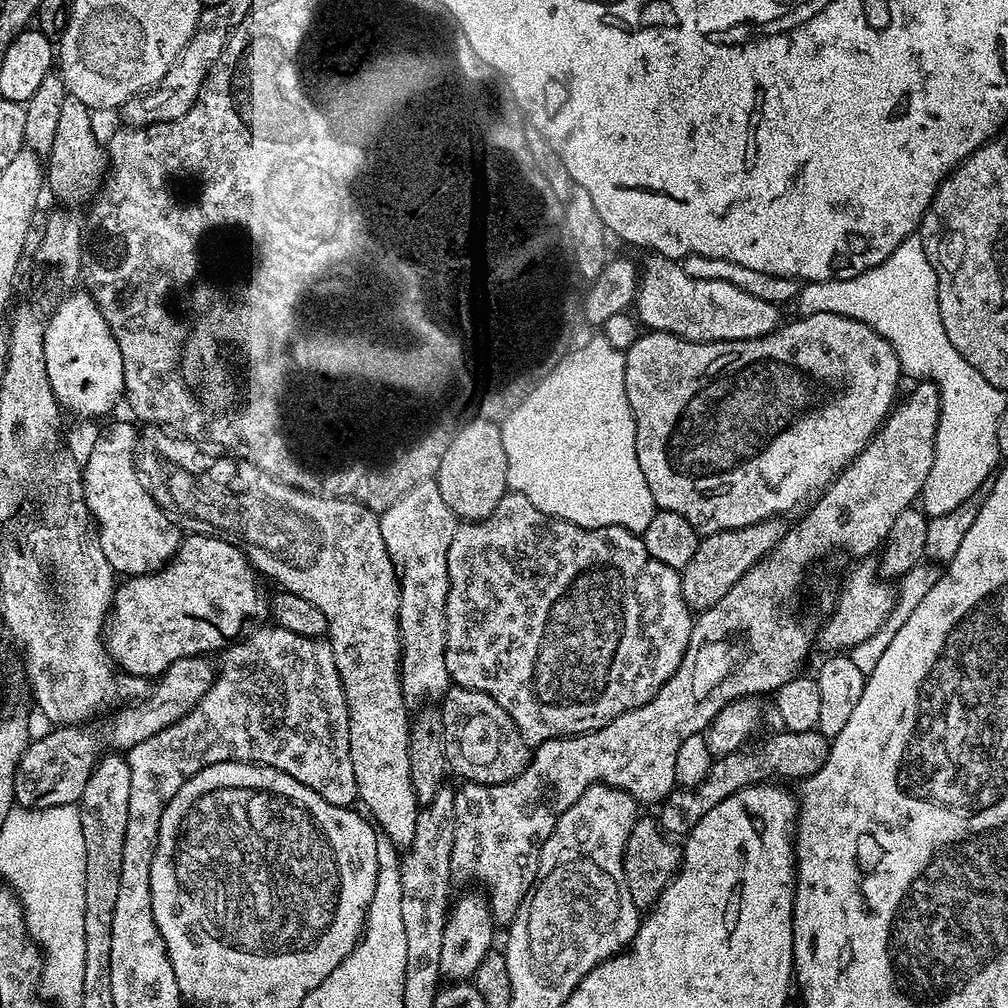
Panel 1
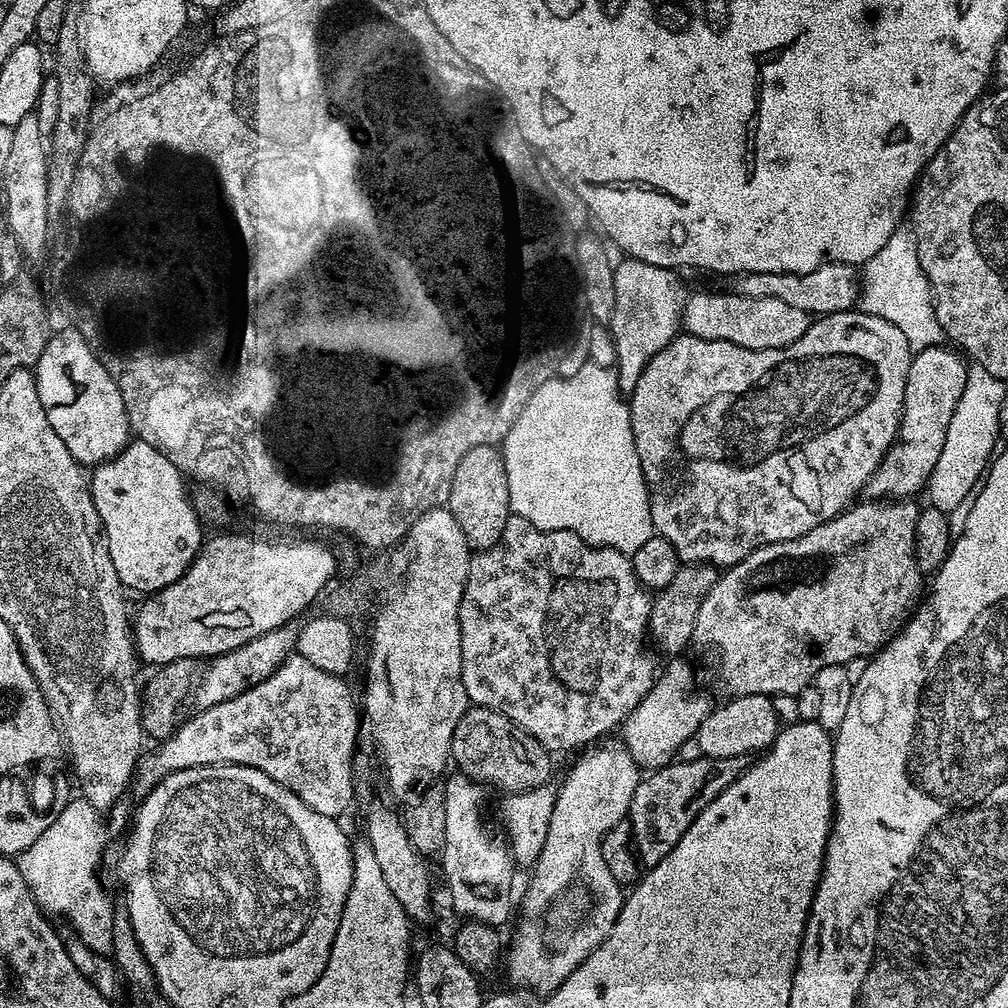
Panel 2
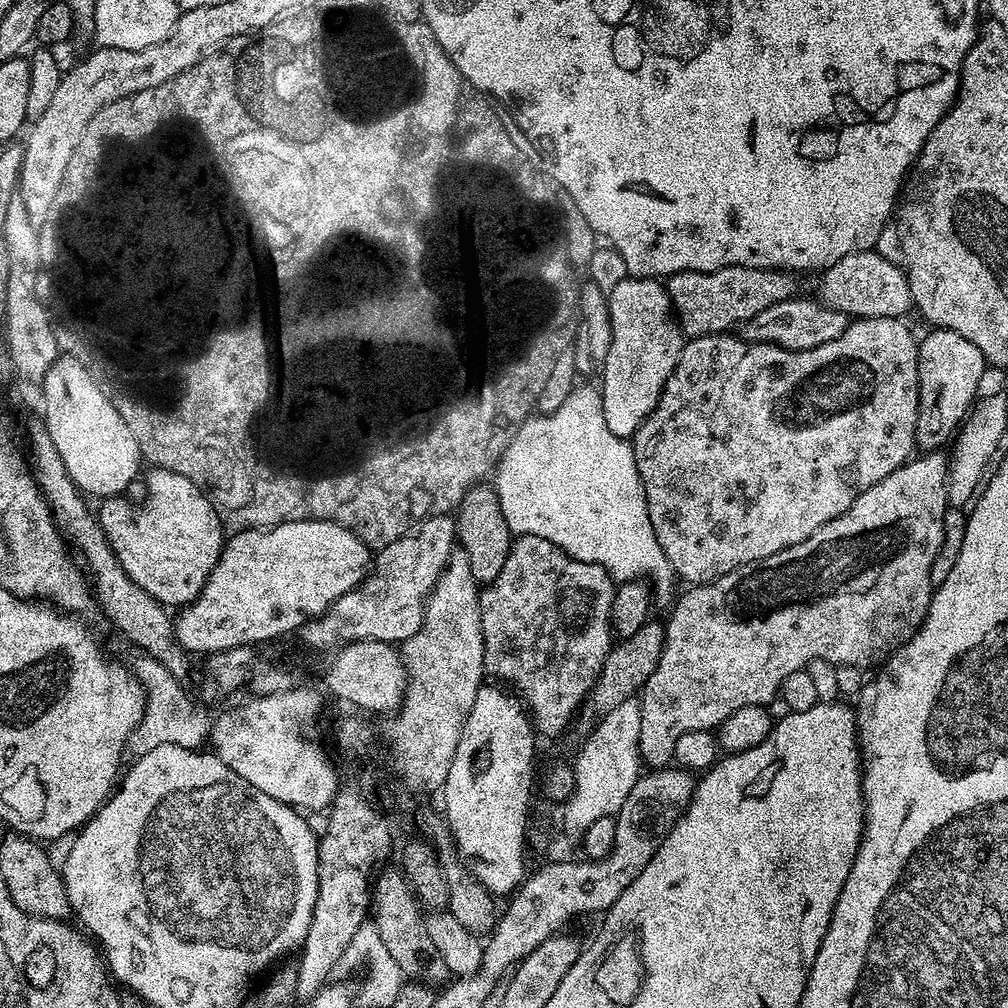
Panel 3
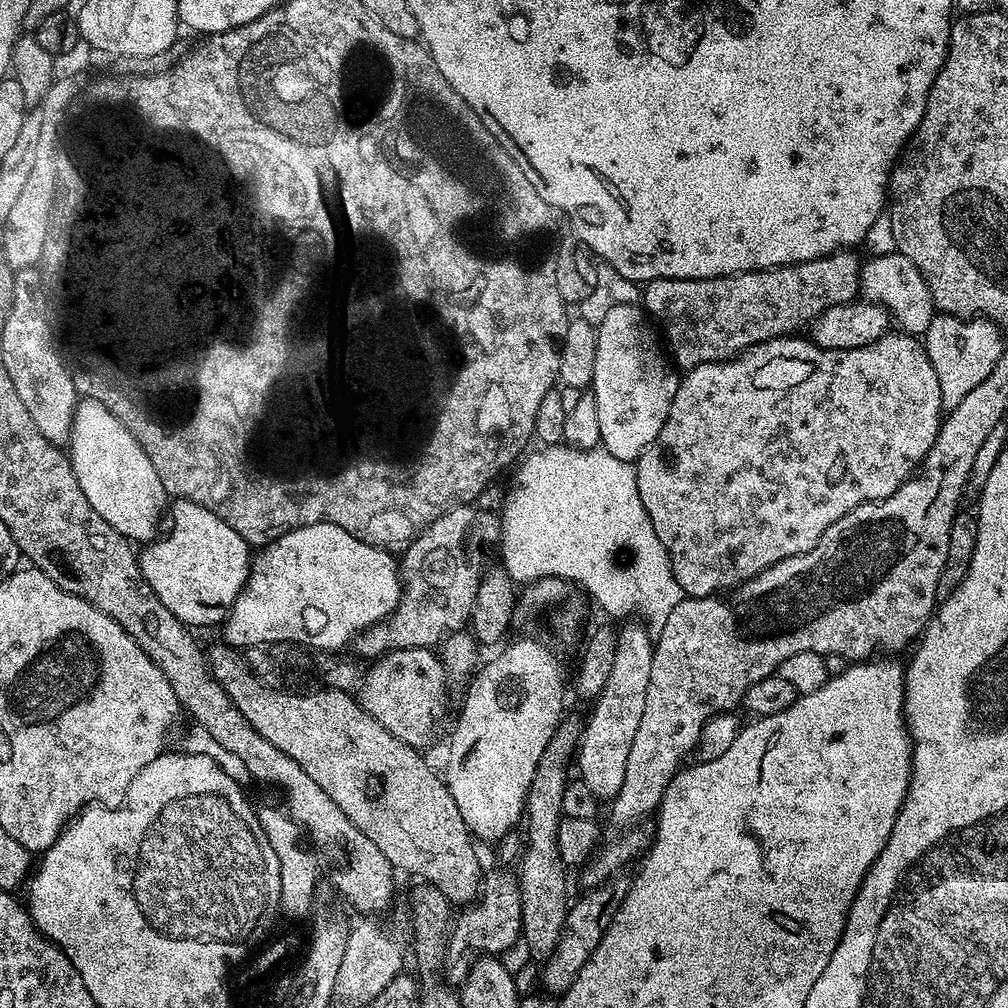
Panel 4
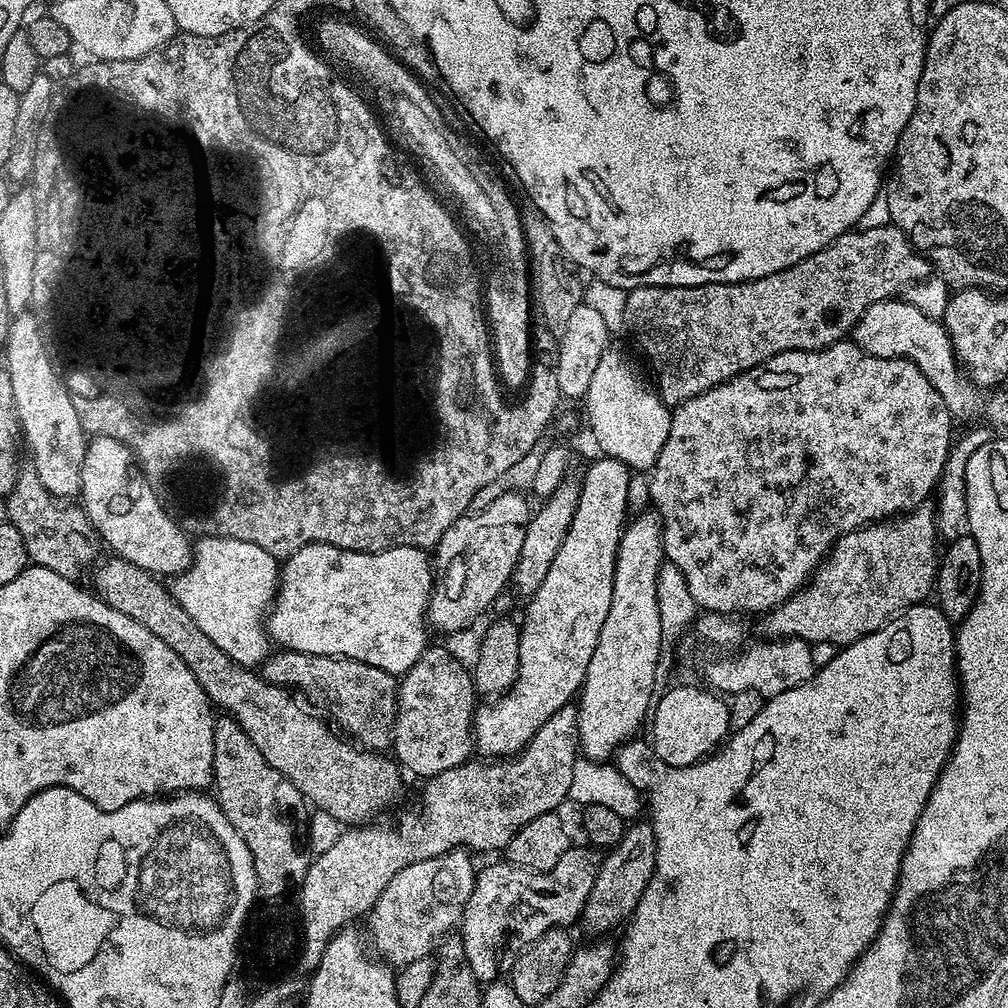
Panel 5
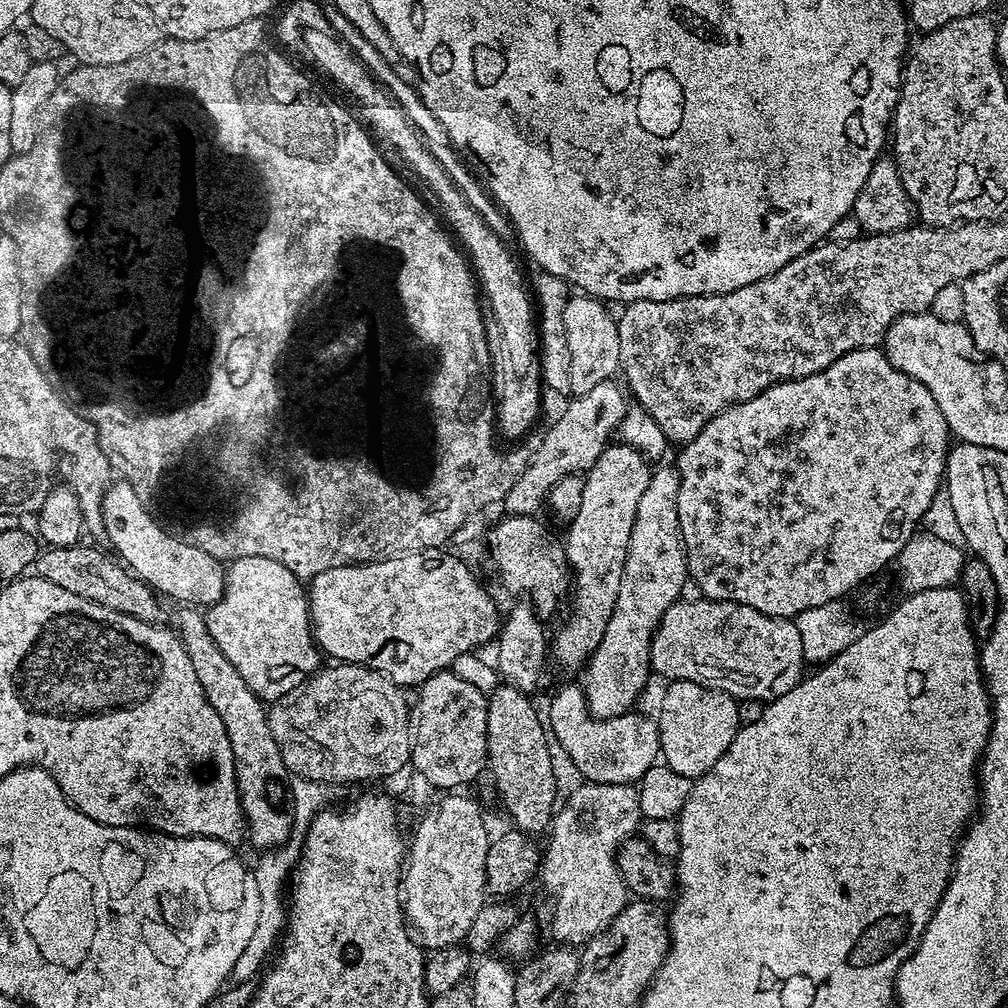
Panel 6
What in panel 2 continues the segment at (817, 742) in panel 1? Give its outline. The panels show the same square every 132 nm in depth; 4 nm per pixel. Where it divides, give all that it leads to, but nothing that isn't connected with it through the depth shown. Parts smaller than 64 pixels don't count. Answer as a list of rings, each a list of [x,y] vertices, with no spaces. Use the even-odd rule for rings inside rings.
[[[700,755],[694,762],[677,759],[665,768],[649,771],[634,790],[627,819],[632,827],[632,842],[639,863],[645,869],[652,868],[690,830],[694,818],[726,790],[748,768],[749,757],[712,758]]]

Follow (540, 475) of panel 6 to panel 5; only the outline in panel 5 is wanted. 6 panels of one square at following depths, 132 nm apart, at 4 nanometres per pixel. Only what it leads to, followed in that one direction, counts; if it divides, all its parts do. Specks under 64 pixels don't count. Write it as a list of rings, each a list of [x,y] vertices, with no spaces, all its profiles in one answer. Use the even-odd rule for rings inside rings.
[[[504,492],[486,510],[460,516],[442,534],[431,557],[434,583],[426,620],[433,629],[460,632],[470,627],[499,598],[500,591],[509,587],[530,519],[530,509],[522,497],[520,492]]]

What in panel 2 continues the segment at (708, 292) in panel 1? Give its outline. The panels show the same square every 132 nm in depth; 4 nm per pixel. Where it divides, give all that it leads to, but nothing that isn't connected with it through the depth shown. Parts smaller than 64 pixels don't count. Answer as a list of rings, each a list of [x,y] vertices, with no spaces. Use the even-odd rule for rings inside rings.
[[[731,290],[712,293],[693,291],[685,302],[682,328],[689,336],[734,342],[750,350],[770,350],[798,342],[798,338],[806,334],[809,323],[808,313],[787,302],[778,302],[778,298],[746,298]]]

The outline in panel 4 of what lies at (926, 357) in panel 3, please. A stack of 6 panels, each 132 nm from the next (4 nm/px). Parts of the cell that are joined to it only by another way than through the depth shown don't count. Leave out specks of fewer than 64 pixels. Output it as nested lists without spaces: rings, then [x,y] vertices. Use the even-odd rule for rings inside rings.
[[[937,314],[932,317],[930,326],[925,330],[922,343],[930,358],[930,366],[934,366],[934,374],[938,374],[938,390],[942,398],[942,409],[951,410],[974,390],[986,378],[990,378],[990,370],[994,370],[994,362],[1002,354],[1006,346],[1000,341],[1002,329],[999,324],[983,318],[965,318],[963,316],[946,316]]]

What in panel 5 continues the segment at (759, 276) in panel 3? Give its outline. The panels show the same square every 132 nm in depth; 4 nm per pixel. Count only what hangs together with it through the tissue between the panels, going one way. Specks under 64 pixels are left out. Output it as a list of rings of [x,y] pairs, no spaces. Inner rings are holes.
[[[887,224],[884,228],[860,228],[850,232],[844,232],[836,240],[831,240],[822,250],[810,254],[810,258],[802,258],[794,266],[786,270],[778,270],[778,274],[766,274],[766,278],[757,280],[743,280],[737,284],[703,284],[702,286],[674,286],[673,288],[663,288],[662,286],[642,286],[631,289],[625,295],[625,318],[627,327],[632,327],[632,332],[636,335],[636,340],[640,343],[640,348],[644,351],[644,356],[648,359],[648,364],[652,367],[652,372],[656,375],[654,388],[660,395],[662,403],[675,410],[679,404],[685,404],[690,398],[698,398],[706,390],[710,390],[719,384],[725,384],[740,375],[741,372],[749,372],[751,368],[756,368],[760,364],[765,364],[774,354],[782,354],[790,350],[802,350],[803,352],[818,352],[821,348],[828,348],[832,344],[839,344],[851,333],[853,326],[874,306],[874,302],[891,300],[897,294],[903,293],[909,284],[916,284],[919,280],[927,280],[930,275],[930,265],[925,256],[920,255],[912,247],[908,236],[901,228],[895,224]]]

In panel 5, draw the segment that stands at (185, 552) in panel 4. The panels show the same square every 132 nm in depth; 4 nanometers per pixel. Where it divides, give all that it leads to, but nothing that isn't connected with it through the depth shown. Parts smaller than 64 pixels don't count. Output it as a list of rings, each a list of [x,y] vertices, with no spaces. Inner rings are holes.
[[[201,535],[197,540],[191,566],[171,581],[172,597],[222,654],[230,654],[242,666],[259,669],[270,655],[265,622],[280,583],[277,557],[238,538]]]

